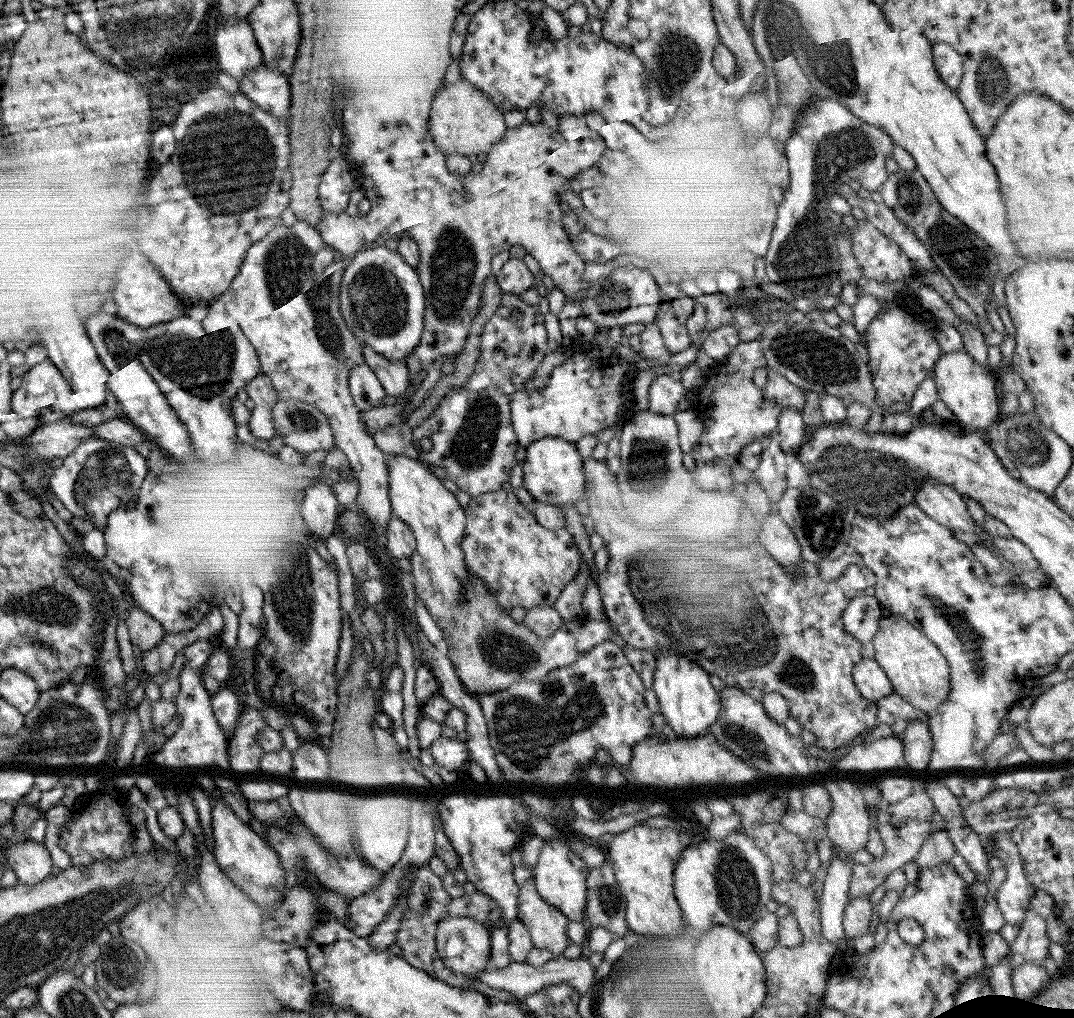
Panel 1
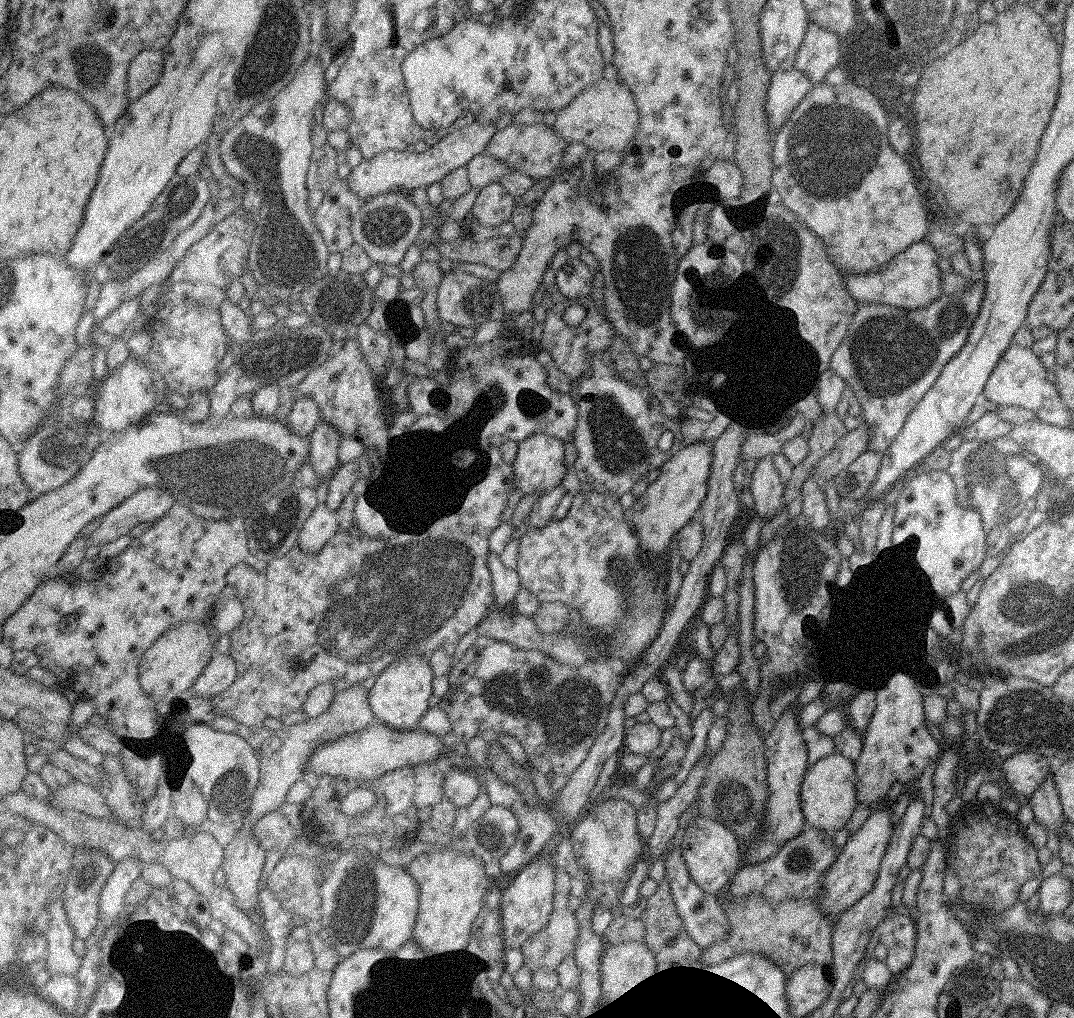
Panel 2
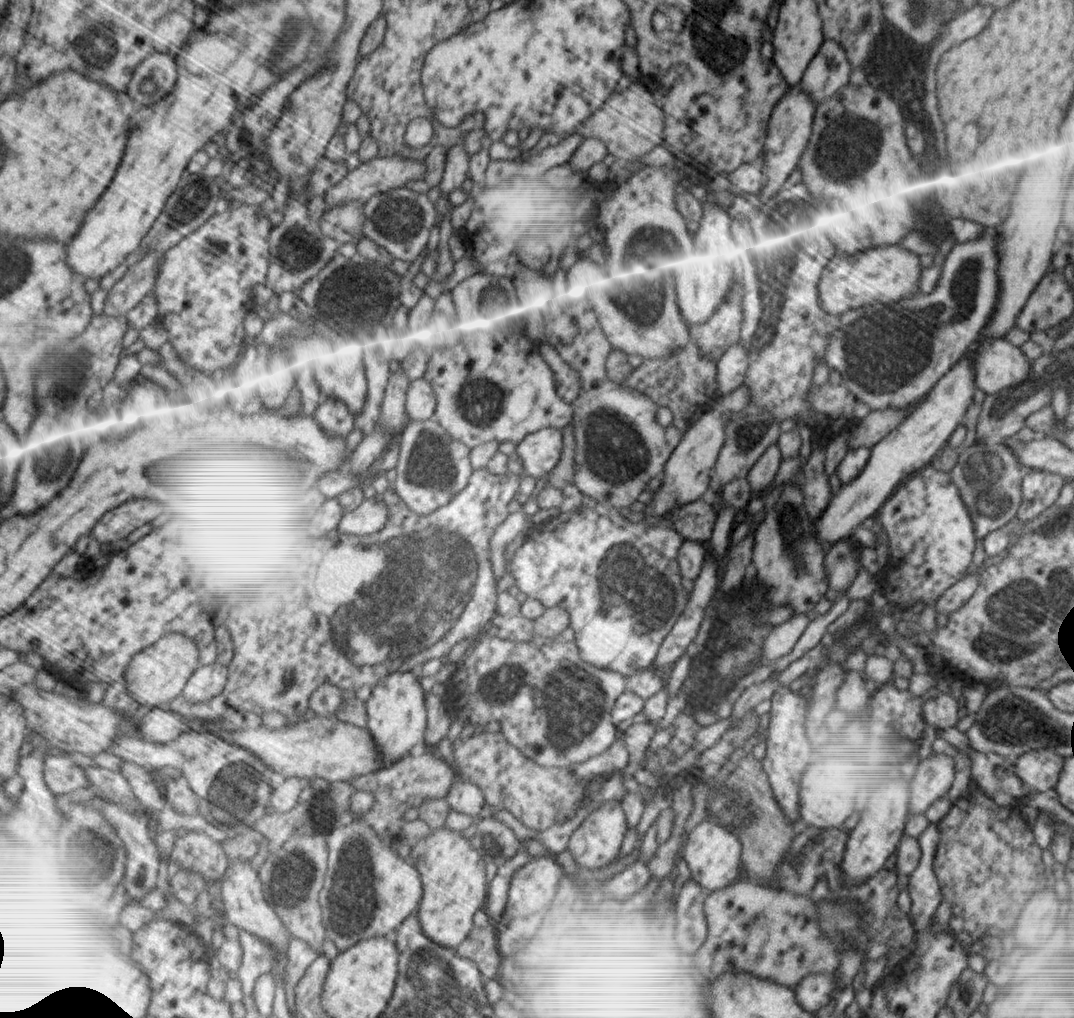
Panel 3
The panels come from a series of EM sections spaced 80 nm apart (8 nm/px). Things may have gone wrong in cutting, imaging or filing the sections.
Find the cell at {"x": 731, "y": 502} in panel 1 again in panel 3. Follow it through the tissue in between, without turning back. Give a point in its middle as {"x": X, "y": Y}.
{"x": 370, "y": 517}

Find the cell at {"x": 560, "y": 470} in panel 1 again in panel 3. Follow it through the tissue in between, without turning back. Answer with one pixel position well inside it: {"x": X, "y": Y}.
{"x": 539, "y": 452}

